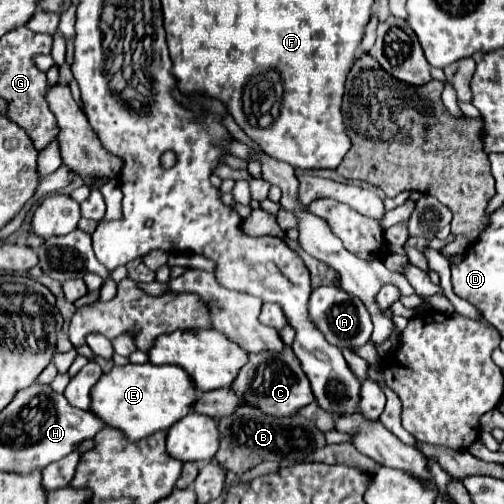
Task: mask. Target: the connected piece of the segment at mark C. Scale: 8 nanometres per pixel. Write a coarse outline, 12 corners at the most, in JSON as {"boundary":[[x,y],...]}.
{"boundary":[[290,346],[250,354],[232,388],[270,416],[314,402]]}

